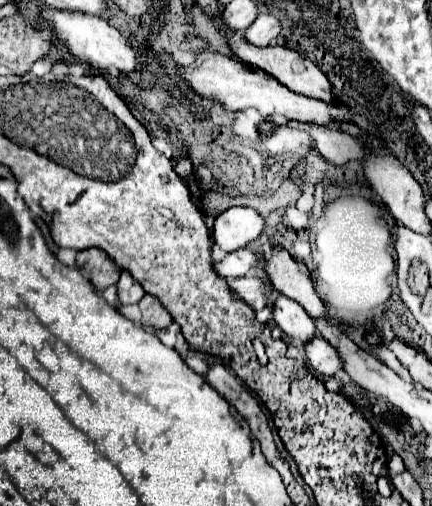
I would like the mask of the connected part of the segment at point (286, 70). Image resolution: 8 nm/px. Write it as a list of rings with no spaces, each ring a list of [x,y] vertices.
[[[230,35],[228,43],[230,43],[230,49],[234,51],[234,55],[238,55],[244,63],[258,67],[258,69],[266,71],[268,75],[276,77],[290,91],[296,91],[298,95],[306,95],[310,99],[320,99],[324,103],[336,103],[336,99],[332,95],[332,83],[328,81],[328,77],[310,59],[304,59],[300,53],[296,53],[288,47],[252,47],[246,39],[236,37],[236,35]]]

